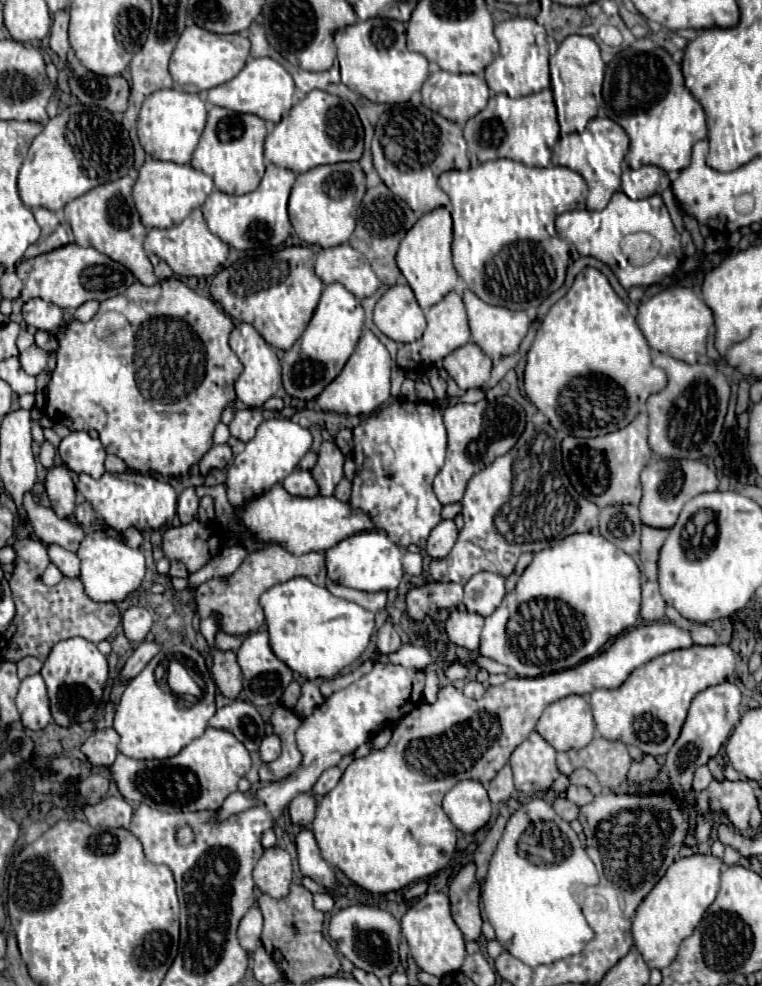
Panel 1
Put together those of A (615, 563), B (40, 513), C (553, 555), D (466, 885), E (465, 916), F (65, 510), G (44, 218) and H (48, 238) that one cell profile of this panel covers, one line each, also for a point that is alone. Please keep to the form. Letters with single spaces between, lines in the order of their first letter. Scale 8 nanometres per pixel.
A C
B
D E
F
G H

